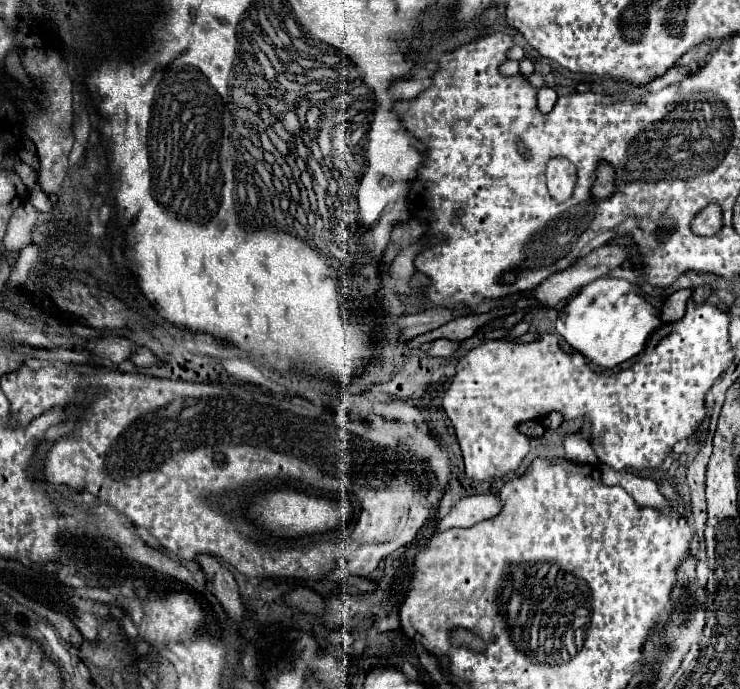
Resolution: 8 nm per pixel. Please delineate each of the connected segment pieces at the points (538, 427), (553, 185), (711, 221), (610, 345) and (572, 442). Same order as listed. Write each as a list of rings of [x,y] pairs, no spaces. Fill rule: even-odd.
[[[531,421],[531,423],[523,423],[519,429],[525,431],[527,437],[541,437],[545,433],[545,427],[541,421]]]
[[[551,159],[547,167],[547,189],[555,201],[571,197],[575,185],[575,167],[565,159]]]
[[[707,205],[695,219],[693,227],[697,235],[715,235],[721,229],[721,211],[715,205]]]
[[[601,277],[593,283],[587,283],[559,313],[555,329],[557,333],[583,357],[601,369],[613,369],[623,361],[639,355],[645,347],[645,341],[651,331],[661,325],[659,311],[639,297],[629,281]]]
[[[579,433],[567,435],[563,441],[563,447],[565,447],[565,455],[571,463],[589,463],[589,465],[597,463],[597,457],[595,457],[589,441],[583,439]]]

